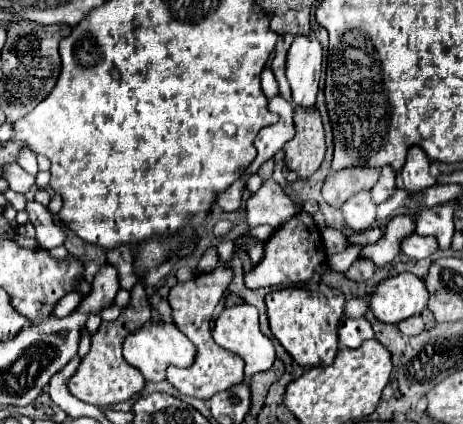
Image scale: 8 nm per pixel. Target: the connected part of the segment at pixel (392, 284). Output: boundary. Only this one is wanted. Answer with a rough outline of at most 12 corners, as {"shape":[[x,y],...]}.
{"shape":[[414,274],[382,280],[372,296],[376,320],[398,324],[426,308]]}

